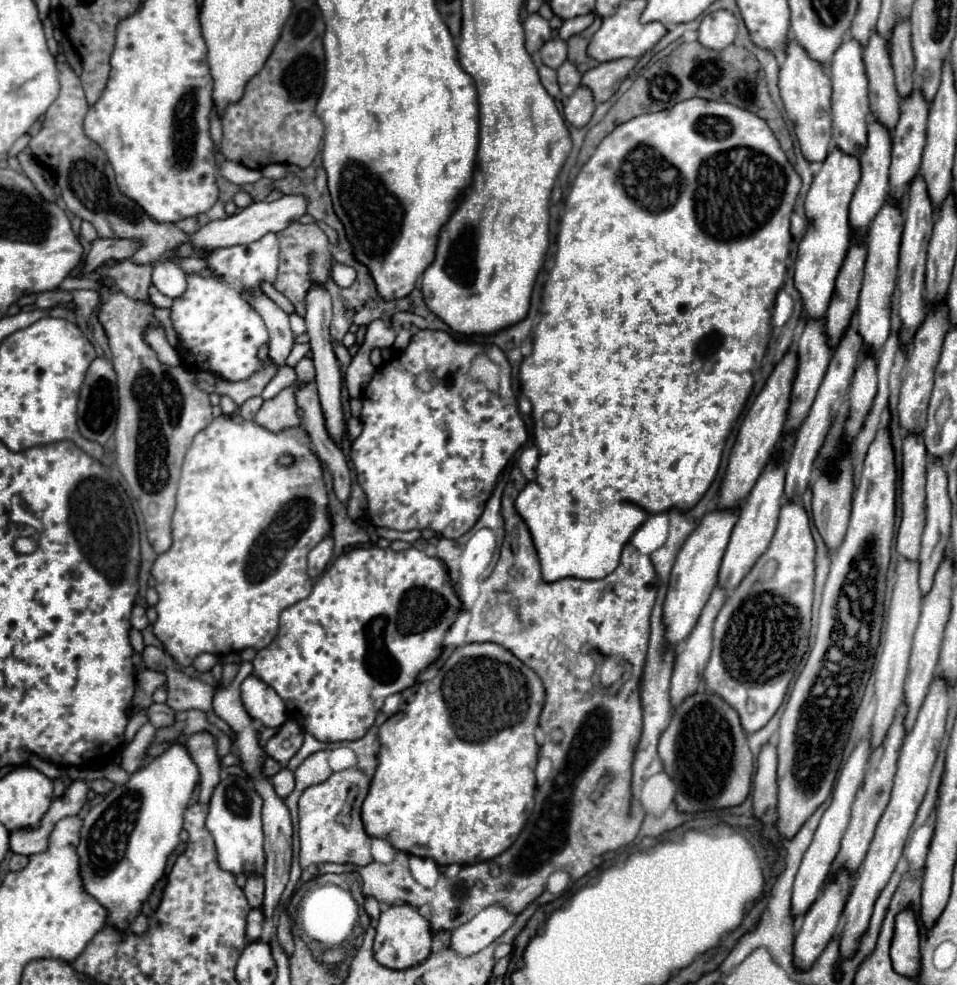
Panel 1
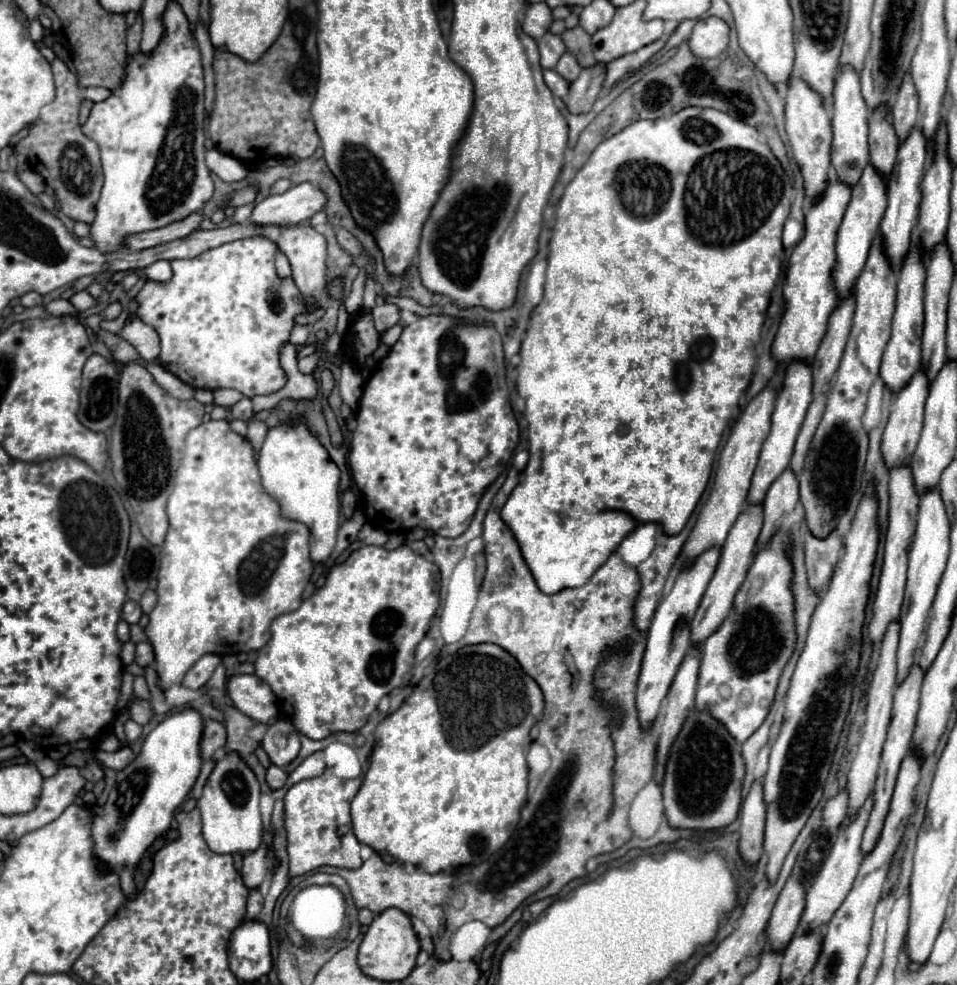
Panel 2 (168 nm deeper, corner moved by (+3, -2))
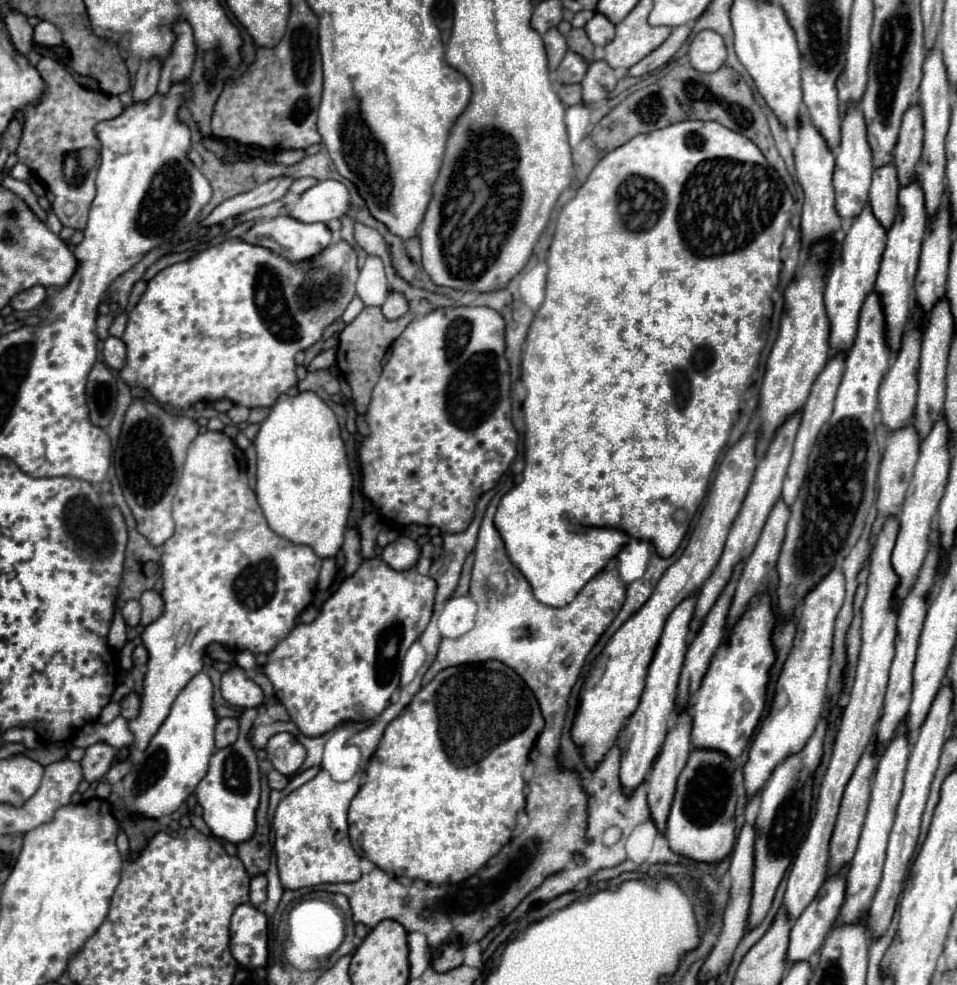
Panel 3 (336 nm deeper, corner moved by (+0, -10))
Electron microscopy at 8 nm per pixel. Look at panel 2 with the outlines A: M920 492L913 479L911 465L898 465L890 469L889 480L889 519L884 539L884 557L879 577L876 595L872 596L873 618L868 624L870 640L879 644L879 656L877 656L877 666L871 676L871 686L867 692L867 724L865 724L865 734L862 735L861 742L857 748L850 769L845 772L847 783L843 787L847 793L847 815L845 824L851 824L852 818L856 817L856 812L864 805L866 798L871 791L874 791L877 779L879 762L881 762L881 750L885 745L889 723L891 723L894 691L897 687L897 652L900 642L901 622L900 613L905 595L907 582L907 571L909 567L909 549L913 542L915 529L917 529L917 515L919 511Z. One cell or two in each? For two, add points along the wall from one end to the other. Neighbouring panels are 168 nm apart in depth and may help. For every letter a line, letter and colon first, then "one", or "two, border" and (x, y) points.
A: two, border (899, 619), (893, 619), (886, 626), (880, 640)

